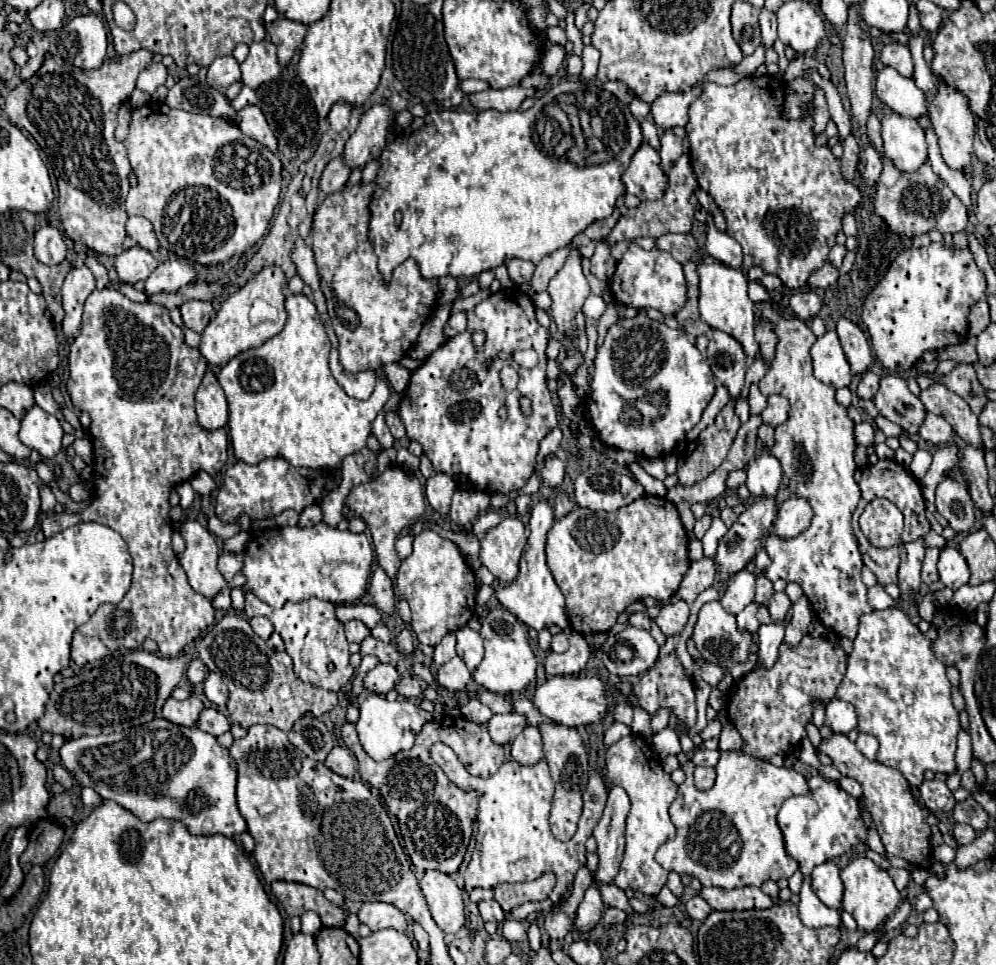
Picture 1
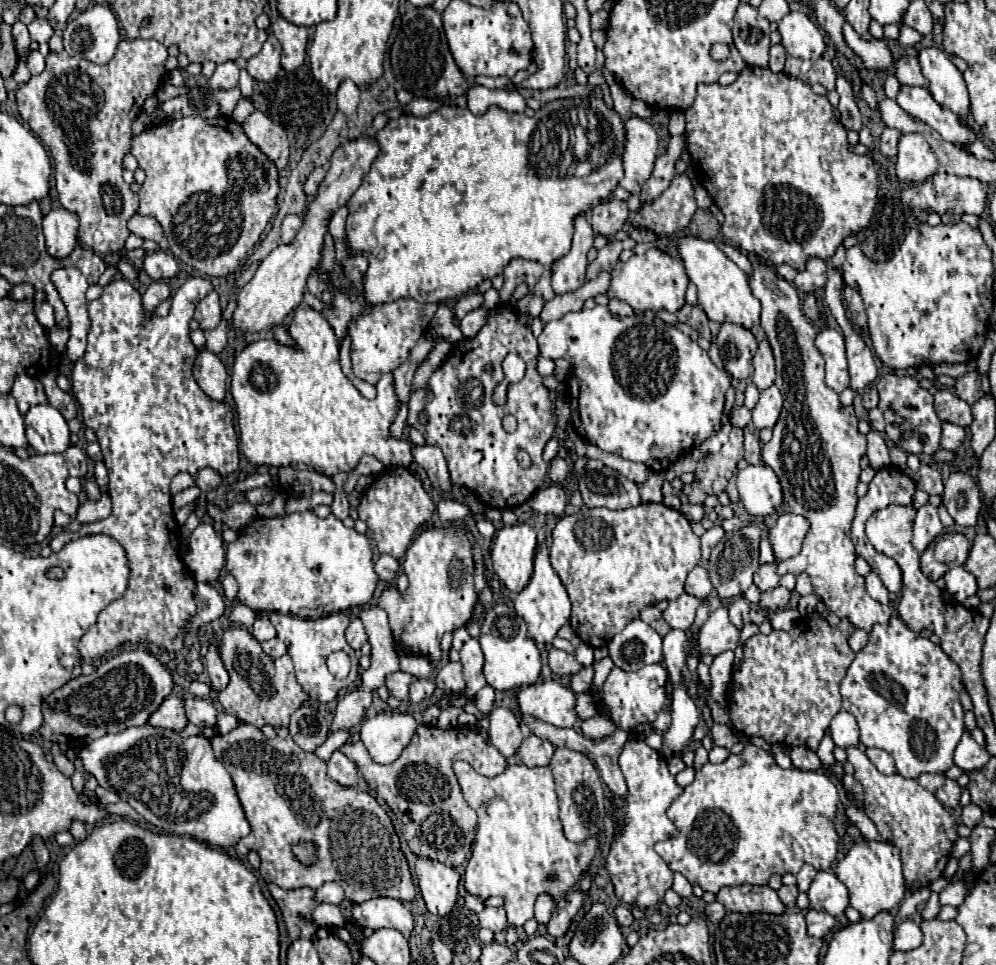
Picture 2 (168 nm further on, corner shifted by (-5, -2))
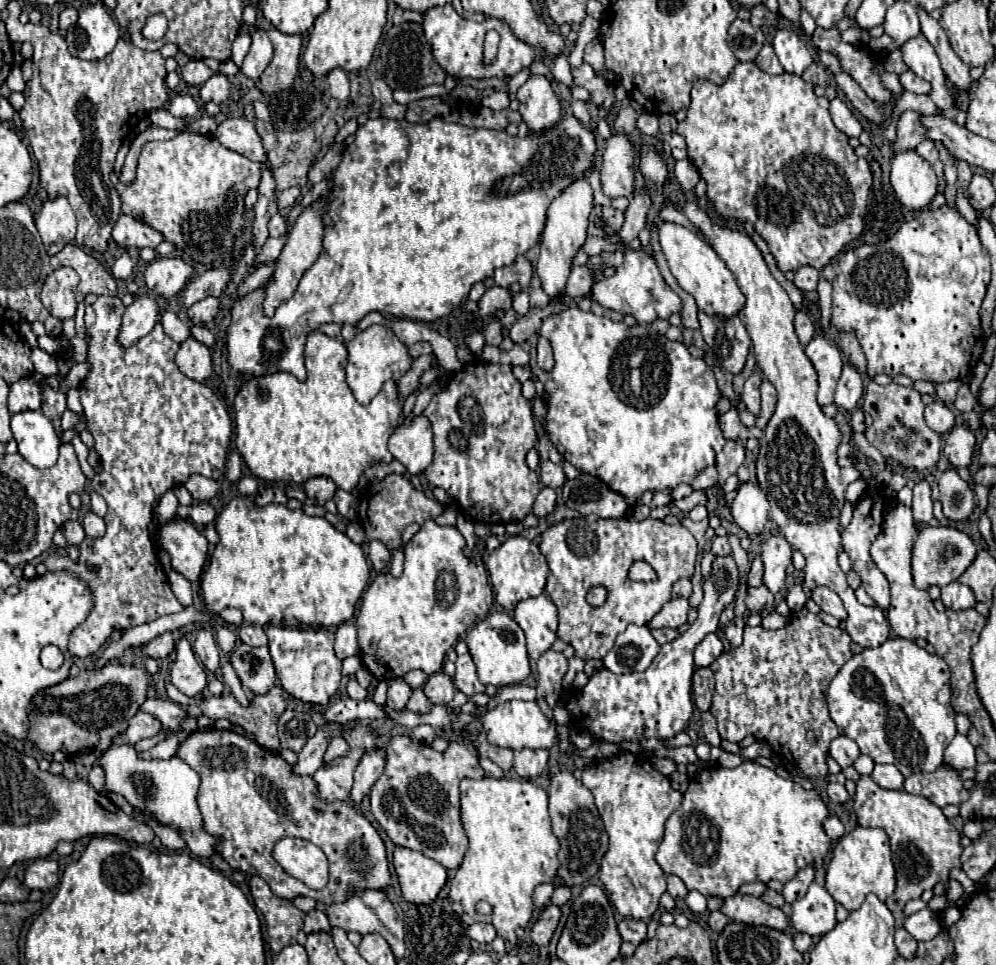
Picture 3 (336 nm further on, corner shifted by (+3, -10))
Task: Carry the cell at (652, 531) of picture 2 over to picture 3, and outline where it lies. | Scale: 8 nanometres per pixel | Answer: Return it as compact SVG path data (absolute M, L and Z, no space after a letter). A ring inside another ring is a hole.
M577 516L553 524L541 534L541 554L549 562L549 578L545 596L557 606L559 628L557 636L575 648L575 656L583 660L605 658L613 648L615 636L627 628L627 624L647 624L665 602L671 600L671 586L679 578L691 578L697 560L697 542L681 524L663 524L661 520L603 520ZM635 560L647 560L657 572L655 582L633 582L627 576L629 566ZM593 586L605 586L609 590L607 602L601 608L587 604L585 594Z

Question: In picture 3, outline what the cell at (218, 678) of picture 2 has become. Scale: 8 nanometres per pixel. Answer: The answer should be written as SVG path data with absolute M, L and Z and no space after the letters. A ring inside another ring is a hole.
M201 628L197 632L193 650L195 650L195 654L199 654L199 658L207 670L213 672L219 668L219 648L217 648L213 632L209 628Z

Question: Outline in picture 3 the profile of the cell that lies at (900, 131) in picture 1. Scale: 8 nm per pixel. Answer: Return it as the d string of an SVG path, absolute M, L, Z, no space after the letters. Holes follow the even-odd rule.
M915 150L897 152L891 160L891 186L905 208L927 208L937 194L937 184L933 166Z

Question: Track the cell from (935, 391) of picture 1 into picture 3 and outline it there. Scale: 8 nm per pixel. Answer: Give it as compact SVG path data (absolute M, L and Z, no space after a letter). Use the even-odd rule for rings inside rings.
M935 400L925 408L925 422L933 432L947 434L955 426L955 414L941 400Z

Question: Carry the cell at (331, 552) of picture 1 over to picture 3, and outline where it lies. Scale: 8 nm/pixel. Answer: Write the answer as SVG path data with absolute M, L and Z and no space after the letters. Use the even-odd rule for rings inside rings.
M233 498L225 510L219 514L219 518L215 520L217 524L217 534L219 534L219 544L215 546L211 558L209 558L209 566L207 570L203 572L203 578L201 578L201 590L203 590L203 600L205 600L205 606L207 606L207 612L209 616L217 616L223 608L239 608L245 622L249 624L257 624L257 626L289 626L289 628L331 628L331 626L339 626L343 622L349 622L355 614L355 606L357 606L357 600L361 598L363 590L367 588L369 584L369 566L367 566L367 560L365 560L365 554L361 550L359 544L353 544L349 540L347 534L339 532L337 528L333 528L325 518L321 516L307 516L303 510L291 510L283 504L267 504L267 506L255 506L255 502L251 498Z

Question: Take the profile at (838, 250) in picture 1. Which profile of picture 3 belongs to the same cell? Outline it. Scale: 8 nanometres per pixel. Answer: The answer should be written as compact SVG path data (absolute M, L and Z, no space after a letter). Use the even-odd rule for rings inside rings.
M845 364L843 374L837 382L833 404L843 412L853 412L857 408L861 396L863 396L863 380L861 380L859 372L855 370L855 366Z

